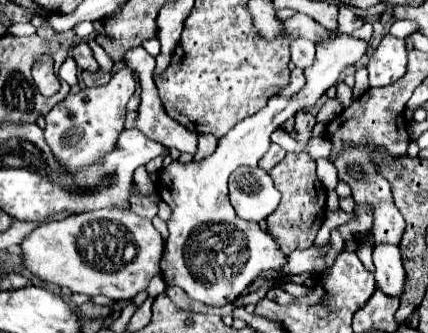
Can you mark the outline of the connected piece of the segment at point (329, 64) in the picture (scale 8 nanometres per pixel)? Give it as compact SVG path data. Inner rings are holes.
M331 32L321 42L317 42L317 54L313 66L305 68L305 88L291 98L271 98L263 110L255 116L241 120L231 132L219 138L219 146L211 156L203 160L191 160L189 164L171 162L159 174L159 188L167 192L161 196L173 210L169 238L165 244L165 254L161 260L161 276L167 286L183 288L189 298L209 304L225 306L245 292L245 288L267 270L281 270L287 262L281 254L277 240L261 230L257 222L241 220L227 192L227 178L239 166L257 166L259 158L269 148L269 136L299 110L307 110L315 104L329 86L337 84L339 74L349 66L363 60L367 52L367 40L359 40L349 34Z

